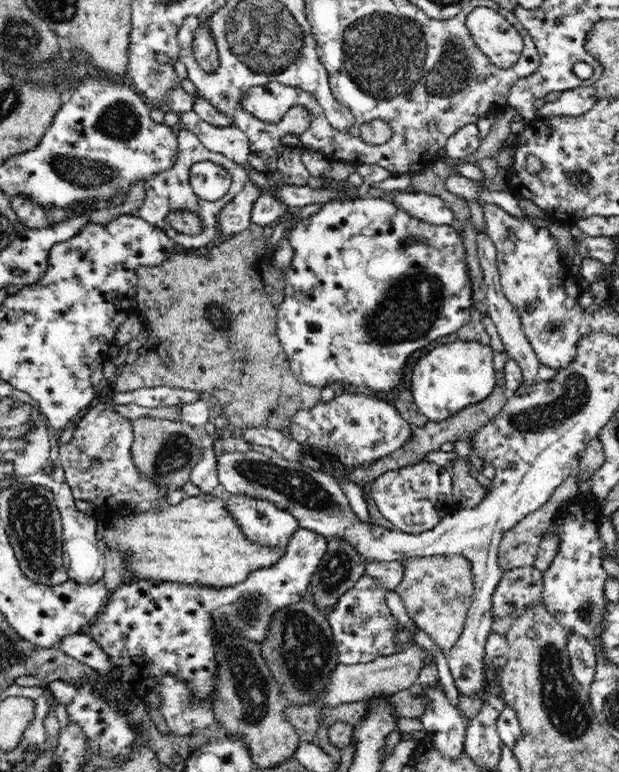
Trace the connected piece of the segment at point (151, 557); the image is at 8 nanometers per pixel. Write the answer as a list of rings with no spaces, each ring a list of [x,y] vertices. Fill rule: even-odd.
[[[212,494],[193,496],[157,512],[116,515],[110,521],[106,511],[96,516],[100,543],[120,555],[131,581],[190,582],[204,586],[236,586],[252,570],[274,566],[285,556],[285,548],[265,548],[251,542],[228,513],[224,501]]]

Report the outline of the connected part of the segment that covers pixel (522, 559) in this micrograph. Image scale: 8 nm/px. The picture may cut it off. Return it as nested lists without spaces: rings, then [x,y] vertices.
[[[574,473],[552,494],[549,501],[541,506],[538,510],[531,512],[525,516],[516,526],[507,530],[500,542],[500,550],[497,563],[504,571],[509,571],[518,567],[533,566],[536,556],[542,543],[542,539],[549,532],[553,524],[553,516],[559,508],[563,508],[566,504],[571,503],[573,498],[580,493],[579,478]]]

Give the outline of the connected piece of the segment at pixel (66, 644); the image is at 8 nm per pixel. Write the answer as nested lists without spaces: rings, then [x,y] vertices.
[[[83,631],[64,636],[60,644],[62,644],[60,648],[68,656],[74,657],[91,669],[97,670],[99,674],[107,676],[108,672],[112,672],[110,657],[104,653],[104,649],[90,637],[88,632]]]

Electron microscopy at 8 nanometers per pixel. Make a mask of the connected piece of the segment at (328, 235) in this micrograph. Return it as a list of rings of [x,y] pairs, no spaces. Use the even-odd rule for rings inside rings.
[[[365,196],[359,199],[327,202],[316,214],[298,220],[290,229],[288,240],[294,249],[294,258],[291,266],[284,271],[284,296],[277,307],[277,335],[290,369],[302,383],[322,388],[326,385],[331,386],[334,382],[346,382],[352,387],[367,386],[371,392],[388,392],[402,382],[404,370],[408,368],[408,360],[416,350],[426,348],[428,344],[436,342],[442,336],[454,334],[471,315],[473,306],[471,277],[465,261],[466,253],[461,234],[451,225],[436,225],[424,222],[424,219],[414,218],[400,207],[396,207],[388,198]]]

